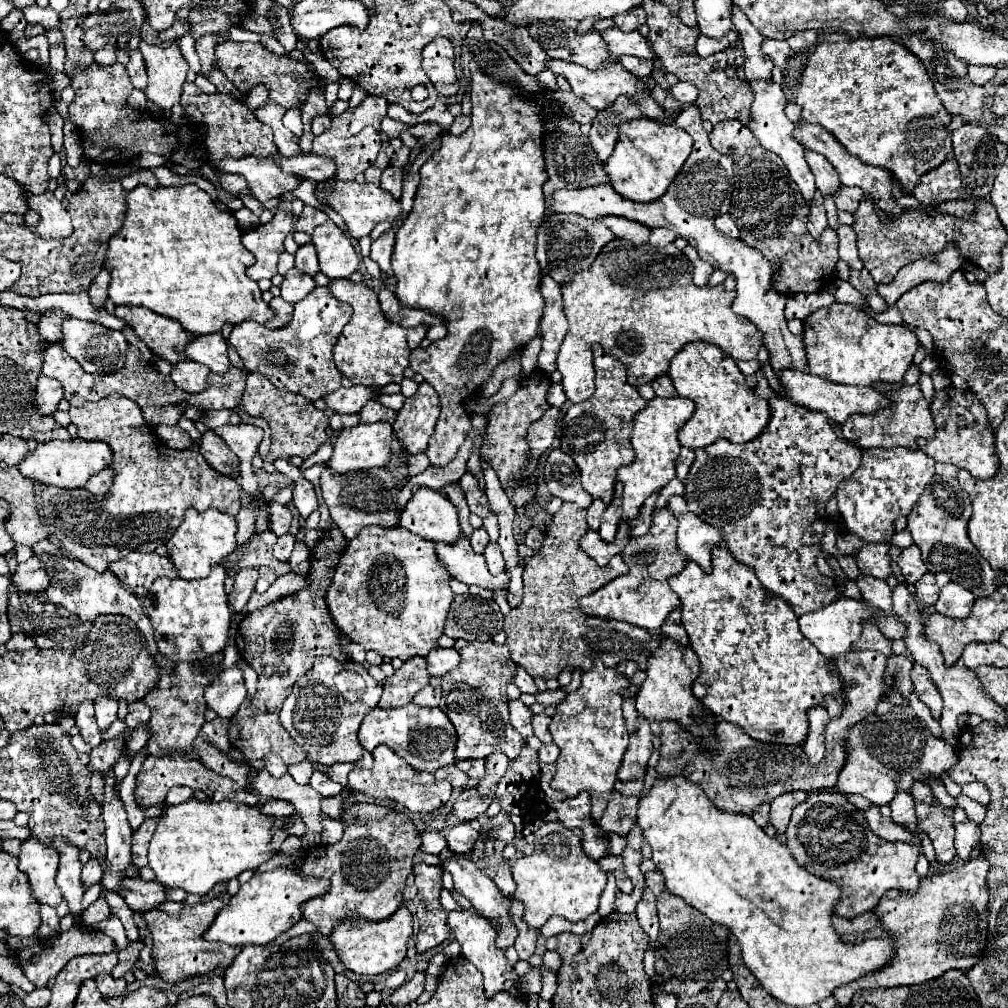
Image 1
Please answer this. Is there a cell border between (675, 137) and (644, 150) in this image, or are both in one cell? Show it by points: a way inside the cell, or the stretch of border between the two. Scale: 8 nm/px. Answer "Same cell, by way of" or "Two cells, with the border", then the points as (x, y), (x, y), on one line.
Same cell, by way of (659, 142)

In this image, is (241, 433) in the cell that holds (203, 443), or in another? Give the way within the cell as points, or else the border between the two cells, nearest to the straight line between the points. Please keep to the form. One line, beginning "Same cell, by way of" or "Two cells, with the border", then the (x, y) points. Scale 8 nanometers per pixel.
Two cells, with the border (214, 431), (238, 457), (240, 474)

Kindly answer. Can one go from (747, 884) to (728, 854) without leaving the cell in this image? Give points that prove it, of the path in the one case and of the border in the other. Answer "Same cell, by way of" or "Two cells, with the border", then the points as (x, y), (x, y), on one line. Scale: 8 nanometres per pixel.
Same cell, by way of (742, 865)

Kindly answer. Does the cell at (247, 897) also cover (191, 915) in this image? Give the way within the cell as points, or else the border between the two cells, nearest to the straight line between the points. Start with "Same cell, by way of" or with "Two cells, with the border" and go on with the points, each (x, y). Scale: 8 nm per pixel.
Two cells, with the border (227, 902), (216, 914), (208, 930), (202, 934), (203, 939), (229, 944), (230, 946), (243, 947)

